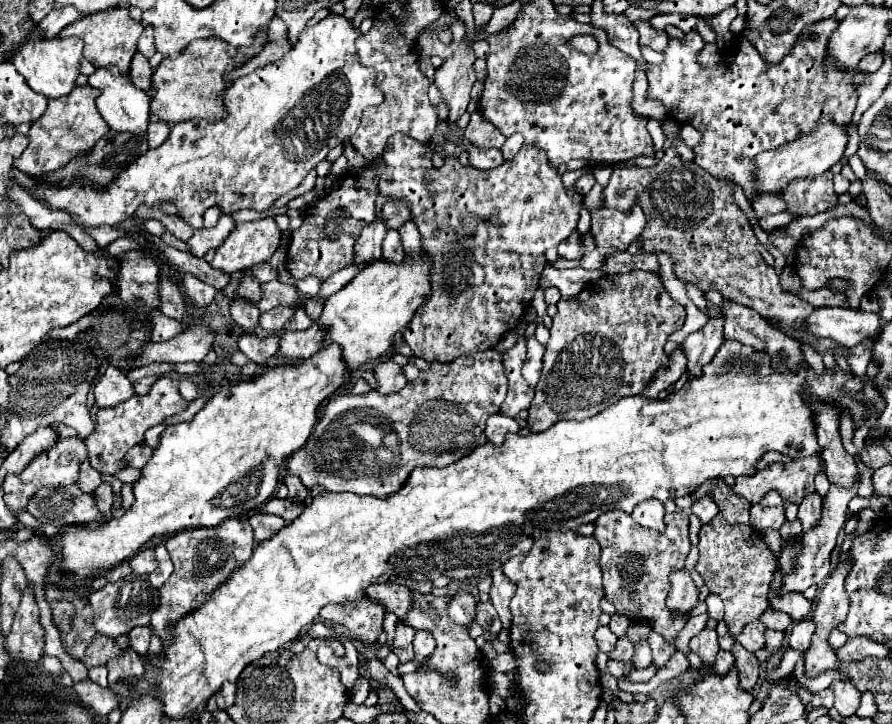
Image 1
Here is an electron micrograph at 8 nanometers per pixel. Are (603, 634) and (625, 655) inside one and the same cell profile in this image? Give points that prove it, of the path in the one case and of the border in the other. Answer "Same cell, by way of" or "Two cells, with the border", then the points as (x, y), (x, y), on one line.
Two cells, with the border (609, 655), (615, 649), (618, 637)

